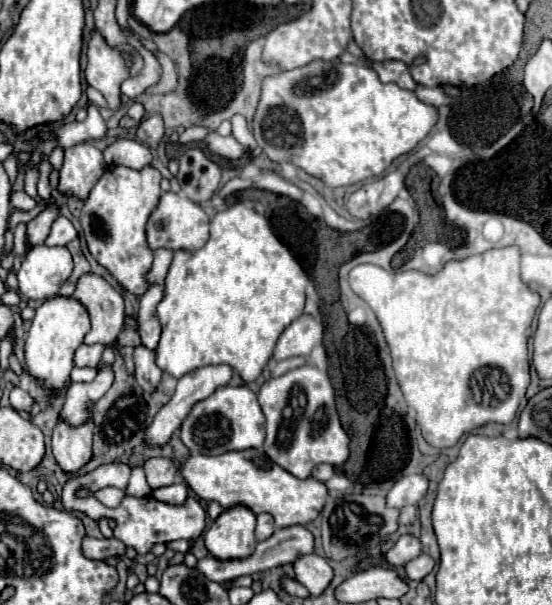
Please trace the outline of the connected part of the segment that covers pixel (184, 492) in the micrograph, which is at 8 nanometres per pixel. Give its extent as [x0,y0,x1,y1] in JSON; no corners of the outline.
[152,483,188,505]

